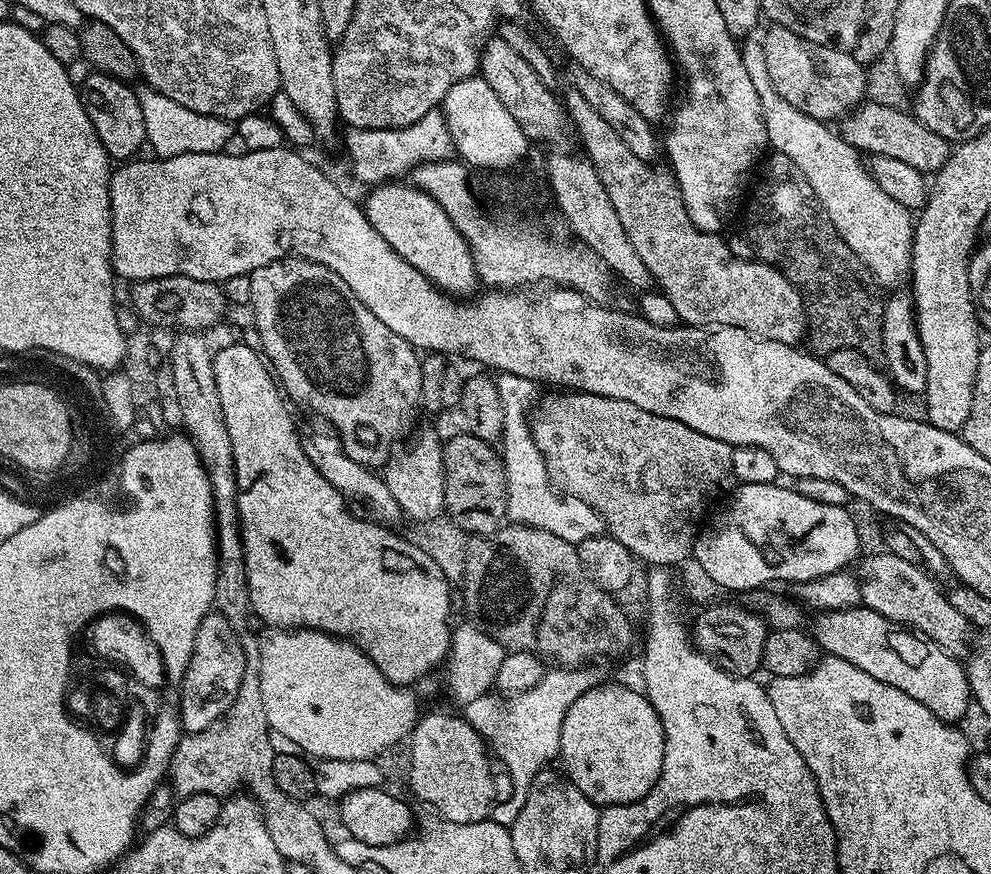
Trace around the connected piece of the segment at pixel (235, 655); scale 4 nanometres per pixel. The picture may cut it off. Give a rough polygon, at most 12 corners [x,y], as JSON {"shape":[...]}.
{"shape":[[221,612],[198,626],[178,715],[206,730],[234,702],[246,666]]}

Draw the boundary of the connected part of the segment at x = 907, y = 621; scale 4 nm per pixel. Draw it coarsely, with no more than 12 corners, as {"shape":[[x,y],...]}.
{"shape":[[859,561],[863,607],[954,657],[970,625],[920,564]]}

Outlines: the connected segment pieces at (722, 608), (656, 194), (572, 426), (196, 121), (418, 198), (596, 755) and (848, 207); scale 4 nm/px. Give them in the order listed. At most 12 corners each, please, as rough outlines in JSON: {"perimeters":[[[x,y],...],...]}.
{"perimeters":[[[716,604],[690,624],[696,649],[732,676],[757,675],[769,627]],[[562,103],[655,287],[688,326],[799,345],[804,299],[698,230],[676,177]],[[568,390],[549,481],[648,566],[693,555],[733,445]],[[136,93],[157,157],[224,149],[233,125]],[[411,182],[362,207],[441,292],[475,293],[474,258],[446,210]],[[601,682],[566,710],[560,756],[598,806],[662,774],[647,695]],[[772,92],[769,145],[877,284],[910,268],[913,213],[861,153]]]}

